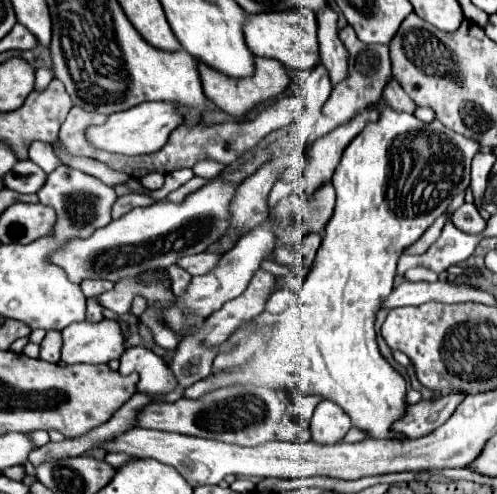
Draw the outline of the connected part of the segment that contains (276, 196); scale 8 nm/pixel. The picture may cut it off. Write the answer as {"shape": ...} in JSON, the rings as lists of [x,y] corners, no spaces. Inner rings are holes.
{"shape":[[[277,180],[277,182],[275,182],[275,186],[273,186],[273,190],[269,192],[269,198],[267,198],[269,208],[273,208],[281,198],[285,198],[285,196],[289,196],[289,194],[291,194],[289,184],[285,184],[283,180]]]}

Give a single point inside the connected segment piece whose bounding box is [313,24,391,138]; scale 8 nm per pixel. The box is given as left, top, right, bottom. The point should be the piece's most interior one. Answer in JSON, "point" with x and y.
{"point":[369,66]}

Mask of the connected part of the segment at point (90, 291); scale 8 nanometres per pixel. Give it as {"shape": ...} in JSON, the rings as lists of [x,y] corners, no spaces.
{"shape":[[[83,280],[81,282],[81,290],[85,292],[87,298],[99,296],[99,294],[103,294],[103,292],[107,292],[111,288],[113,288],[113,282],[109,282],[109,280]]]}

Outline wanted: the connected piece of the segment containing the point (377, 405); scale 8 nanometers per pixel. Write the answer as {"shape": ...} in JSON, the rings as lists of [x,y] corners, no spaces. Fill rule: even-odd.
{"shape":[[[385,102],[377,104],[379,112],[381,112],[381,118],[379,122],[375,124],[367,124],[363,128],[363,132],[359,132],[355,136],[355,140],[345,148],[343,156],[341,156],[341,162],[333,174],[333,188],[335,188],[335,208],[333,208],[333,216],[329,220],[329,224],[325,226],[323,230],[323,240],[321,240],[321,246],[317,250],[317,256],[315,256],[315,262],[313,262],[313,268],[309,270],[305,282],[303,282],[303,288],[299,290],[299,298],[295,302],[295,308],[287,308],[285,312],[281,314],[269,314],[269,312],[261,312],[257,316],[257,322],[259,324],[265,324],[269,328],[273,328],[273,338],[269,342],[269,354],[271,358],[279,360],[279,362],[271,362],[275,366],[273,368],[273,380],[289,380],[289,384],[285,384],[285,388],[293,388],[293,390],[303,390],[307,394],[315,394],[315,396],[323,396],[323,398],[329,398],[333,402],[337,402],[351,418],[351,424],[363,432],[367,432],[369,438],[383,438],[383,440],[403,440],[405,436],[397,436],[397,432],[393,432],[391,424],[393,420],[401,420],[401,416],[405,414],[405,408],[407,408],[407,382],[405,378],[383,358],[379,346],[377,346],[377,334],[375,334],[375,318],[377,318],[377,312],[381,310],[381,304],[383,300],[391,294],[393,290],[393,280],[395,280],[395,272],[397,272],[397,262],[401,258],[401,254],[405,252],[405,248],[409,248],[411,244],[415,244],[423,234],[425,230],[439,218],[445,214],[445,208],[449,206],[449,202],[453,200],[453,196],[457,192],[463,192],[465,186],[469,186],[469,174],[471,174],[471,160],[475,158],[475,154],[481,150],[481,146],[457,132],[451,132],[447,130],[445,126],[439,126],[439,122],[431,122],[431,124],[423,124],[421,120],[417,120],[413,114],[403,114],[403,112],[395,112],[391,110],[391,106],[387,106]],[[283,350],[299,350],[297,354],[293,354],[293,358],[285,356]]]}

